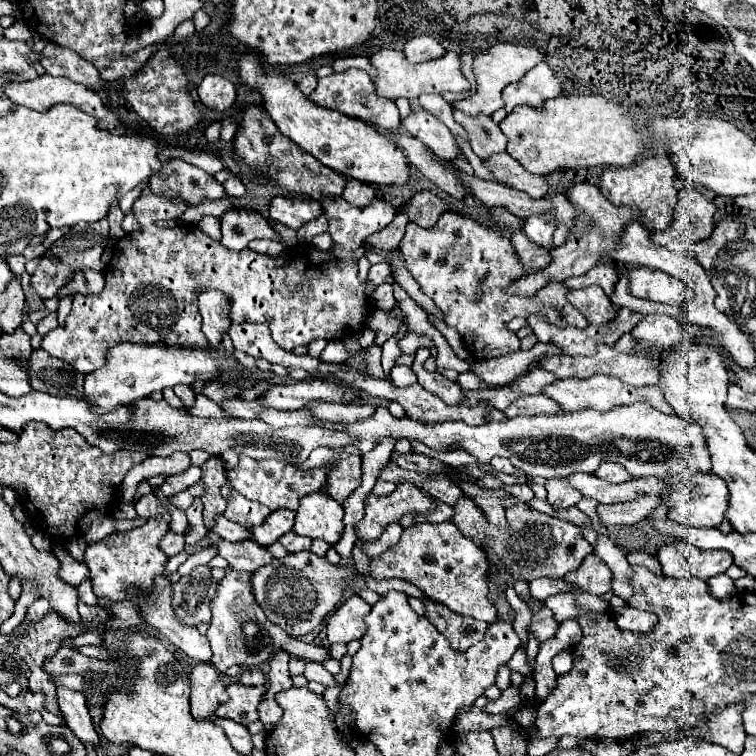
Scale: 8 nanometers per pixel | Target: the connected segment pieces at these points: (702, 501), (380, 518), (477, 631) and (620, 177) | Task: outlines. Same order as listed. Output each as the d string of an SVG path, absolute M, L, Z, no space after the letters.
M714 473L698 475L696 483L688 481L684 485L672 485L670 491L672 493L666 493L666 497L662 499L668 507L668 519L686 527L718 527L724 521L724 513L728 509L728 489L726 483Z
M400 483L394 493L382 497L368 493L364 505L364 519L356 525L356 537L374 541L382 535L388 523L398 521L406 513L428 513L434 509L434 497L416 489L412 483Z
M426 595L422 597L422 603L426 607L426 617L450 641L450 647L454 651L466 651L468 647L484 639L488 623L454 613L452 609L446 609L446 605L442 603L428 601Z
M666 155L662 157L646 157L632 167L620 167L620 169L606 169L600 177L600 191L606 199L610 199L614 205L622 207L636 207L640 211L638 219L642 227L646 227L650 233L668 229L672 223L672 213L676 207L676 187L674 187L676 171Z

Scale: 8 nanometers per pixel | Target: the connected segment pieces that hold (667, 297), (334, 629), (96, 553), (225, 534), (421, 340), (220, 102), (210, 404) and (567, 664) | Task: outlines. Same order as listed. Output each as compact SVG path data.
M634 267L628 273L628 293L638 299L670 305L680 305L688 299L688 287L684 283L648 267Z
M348 597L330 617L328 617L328 639L330 643L350 643L354 639L362 639L366 633L364 617L370 613L370 605L360 597Z
M148 519L142 527L126 533L114 533L98 543L90 543L84 555L84 563L90 569L90 581L96 597L108 597L110 601L124 601L124 593L146 593L156 575L164 573L168 561L166 553L158 549L160 539L166 535L168 525L164 519Z
M220 515L216 519L216 527L212 529L214 533L218 533L222 539L232 541L232 543L242 543L246 539L250 539L250 531L242 529L242 525L234 525L232 521L228 521L224 515Z
M410 331L402 341L400 341L400 347L404 353L416 353L418 347L432 347L432 341L430 337L426 335L416 335L414 331Z
M206 75L198 85L198 97L208 109L228 111L236 101L236 87L226 77Z
M198 395L196 397L196 405L192 409L188 409L190 415L198 415L198 417L214 417L214 419L230 419L230 415L226 415L226 411L222 411L222 407L214 401L210 401L206 395Z
M560 651L554 659L552 659L552 665L554 665L554 671L556 675L564 675L572 669L572 655L570 651Z

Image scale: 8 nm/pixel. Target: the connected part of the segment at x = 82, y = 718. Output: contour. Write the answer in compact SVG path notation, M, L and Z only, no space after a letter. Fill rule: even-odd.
M58 687L58 705L66 719L66 725L74 731L74 735L84 743L94 743L98 747L98 733L94 731L86 697L80 691L72 691L68 687Z

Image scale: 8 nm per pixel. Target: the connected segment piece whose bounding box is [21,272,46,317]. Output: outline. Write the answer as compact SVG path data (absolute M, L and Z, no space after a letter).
M27 272L21 275L21 285L26 297L26 317L28 317L31 312L46 309L45 301L42 301L42 299L34 293L34 289L32 289L32 285L30 285L30 277Z

